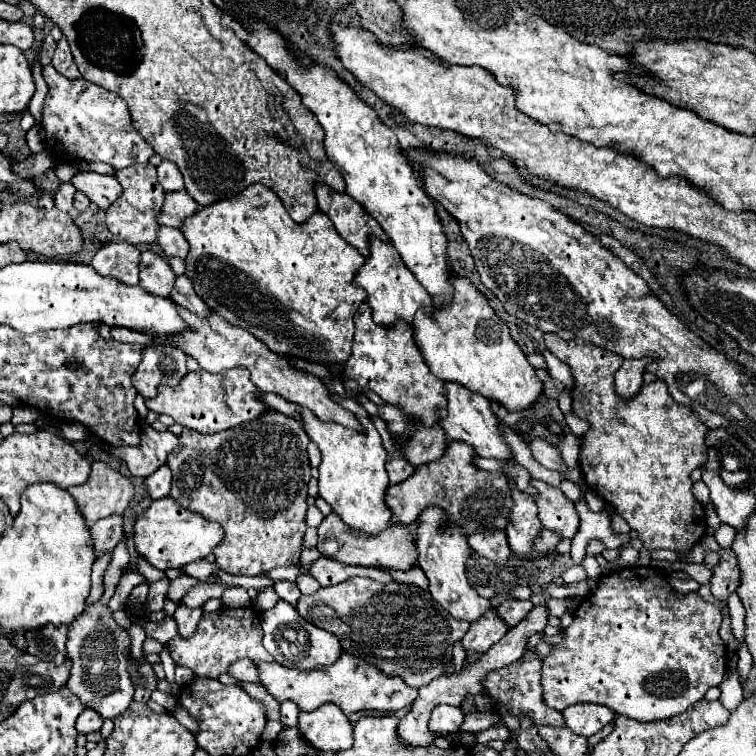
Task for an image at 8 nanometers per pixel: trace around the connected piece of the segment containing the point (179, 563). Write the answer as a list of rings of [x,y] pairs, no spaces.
[[[163,497],[155,499],[151,507],[137,519],[133,541],[139,555],[143,555],[153,567],[167,571],[179,569],[197,559],[205,559],[223,541],[223,529],[219,523],[213,523],[209,519],[203,519],[203,515],[195,515],[193,511],[179,507],[175,499]]]

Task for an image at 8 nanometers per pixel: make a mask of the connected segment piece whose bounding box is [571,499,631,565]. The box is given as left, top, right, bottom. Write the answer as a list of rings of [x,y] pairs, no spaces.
[[[583,499],[575,507],[577,507],[577,513],[581,519],[579,531],[573,537],[573,545],[571,545],[571,557],[573,557],[575,565],[581,565],[581,559],[585,557],[585,549],[591,539],[599,539],[599,541],[607,543],[605,545],[607,549],[619,549],[621,545],[627,545],[631,541],[629,533],[617,533],[613,529],[609,511],[593,513],[593,511],[589,511],[589,507],[585,505]]]

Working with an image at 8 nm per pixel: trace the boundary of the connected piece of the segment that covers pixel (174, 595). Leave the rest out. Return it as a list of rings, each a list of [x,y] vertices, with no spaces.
[[[181,575],[181,577],[177,577],[177,579],[171,581],[167,597],[171,597],[173,601],[179,601],[191,587],[195,587],[195,583],[197,583],[195,577],[191,577],[191,575]]]

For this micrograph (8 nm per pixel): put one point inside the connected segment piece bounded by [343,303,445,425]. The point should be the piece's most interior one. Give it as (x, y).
(386, 360)

